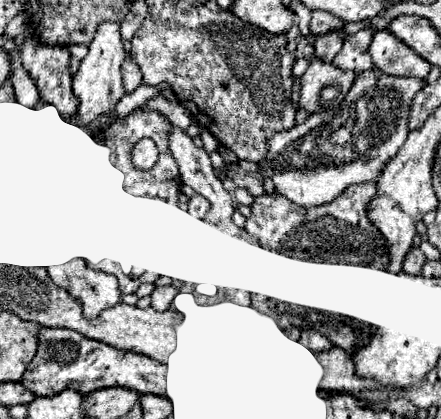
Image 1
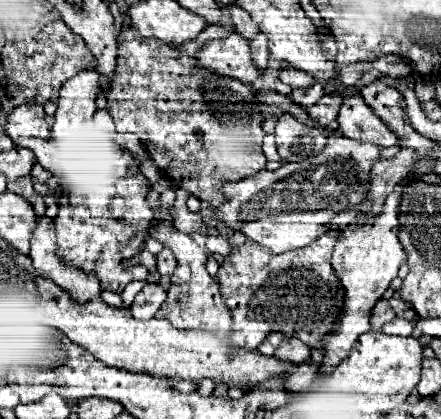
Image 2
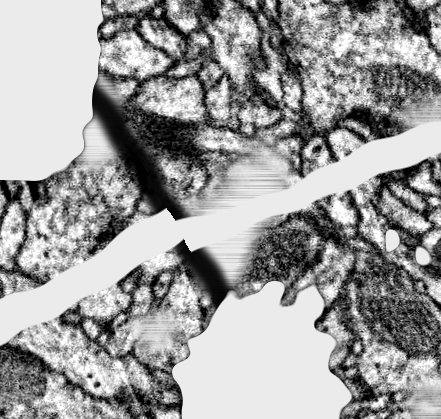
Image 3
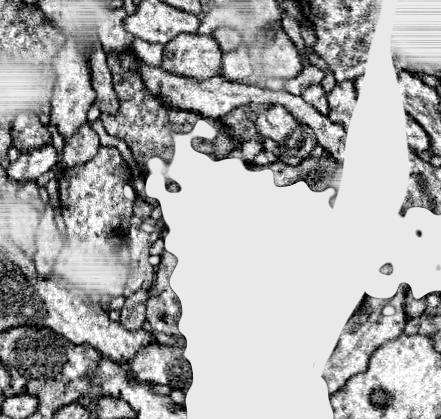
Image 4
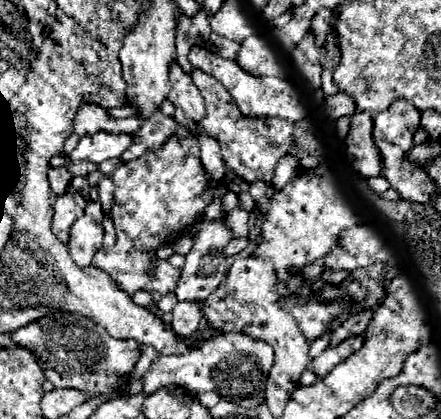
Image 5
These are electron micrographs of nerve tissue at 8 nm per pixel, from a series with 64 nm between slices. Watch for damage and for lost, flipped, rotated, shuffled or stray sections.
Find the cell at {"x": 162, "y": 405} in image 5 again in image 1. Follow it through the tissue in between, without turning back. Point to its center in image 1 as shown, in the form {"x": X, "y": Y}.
{"x": 108, "y": 406}

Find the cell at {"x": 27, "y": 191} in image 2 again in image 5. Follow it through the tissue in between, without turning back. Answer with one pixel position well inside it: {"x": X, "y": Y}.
{"x": 79, "y": 185}

